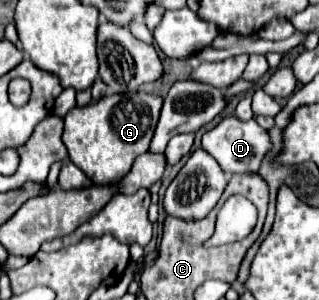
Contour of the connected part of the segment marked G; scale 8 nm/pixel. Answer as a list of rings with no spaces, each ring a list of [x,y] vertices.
[[[136,90],[132,94],[108,94],[88,106],[72,108],[64,118],[62,142],[68,148],[70,160],[94,180],[94,184],[108,184],[122,180],[130,172],[136,156],[148,150],[154,128],[158,124],[162,96]]]

